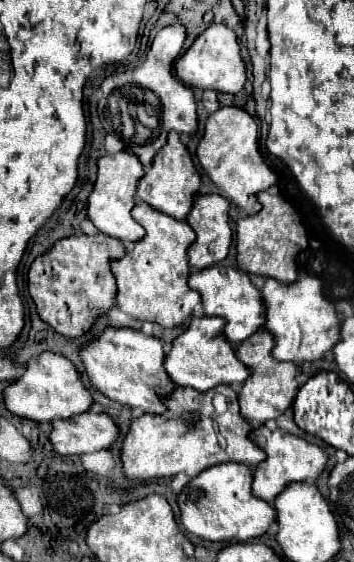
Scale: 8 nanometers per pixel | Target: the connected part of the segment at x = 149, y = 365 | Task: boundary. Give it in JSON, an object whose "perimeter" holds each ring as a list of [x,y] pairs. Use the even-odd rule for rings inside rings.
{"perimeter":[[[108,326],[88,346],[80,348],[78,354],[86,368],[90,384],[106,398],[130,408],[142,408],[144,412],[164,412],[158,396],[170,394],[174,384],[162,366],[164,348],[158,338],[144,336],[140,330],[134,328]]]}

